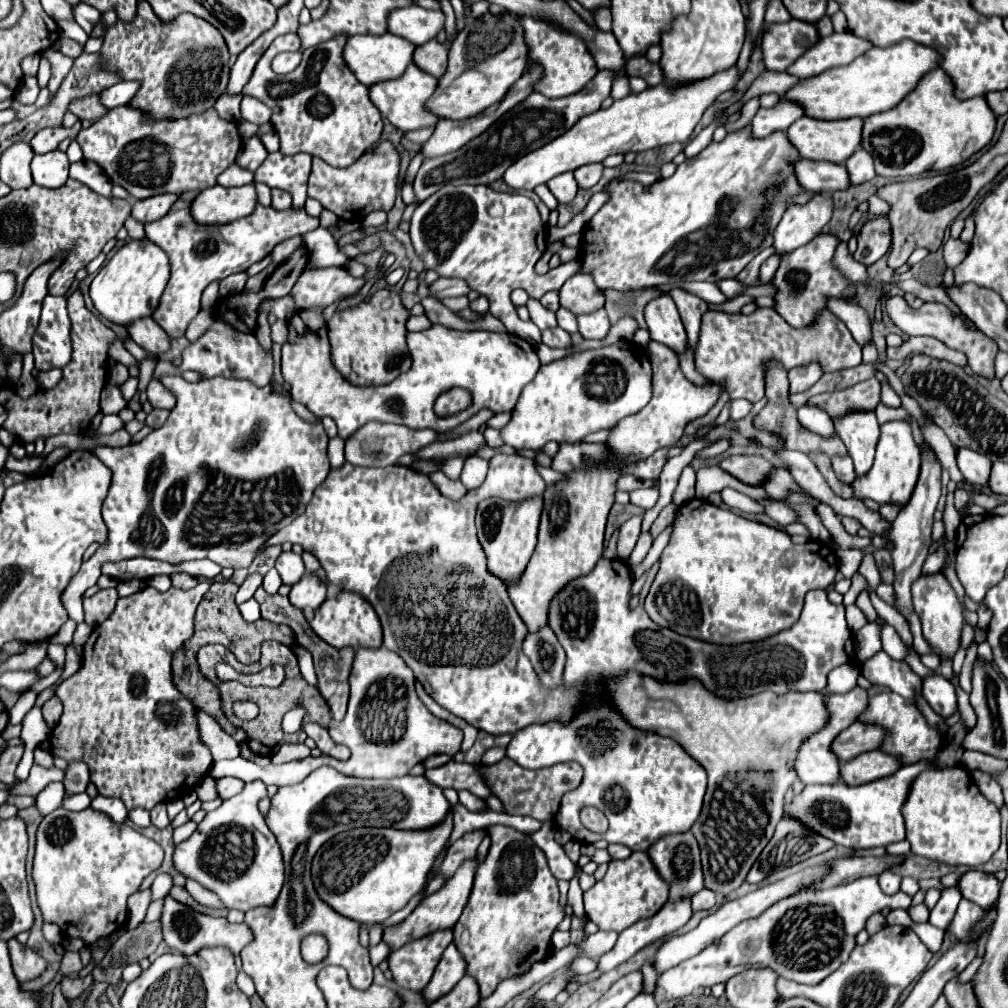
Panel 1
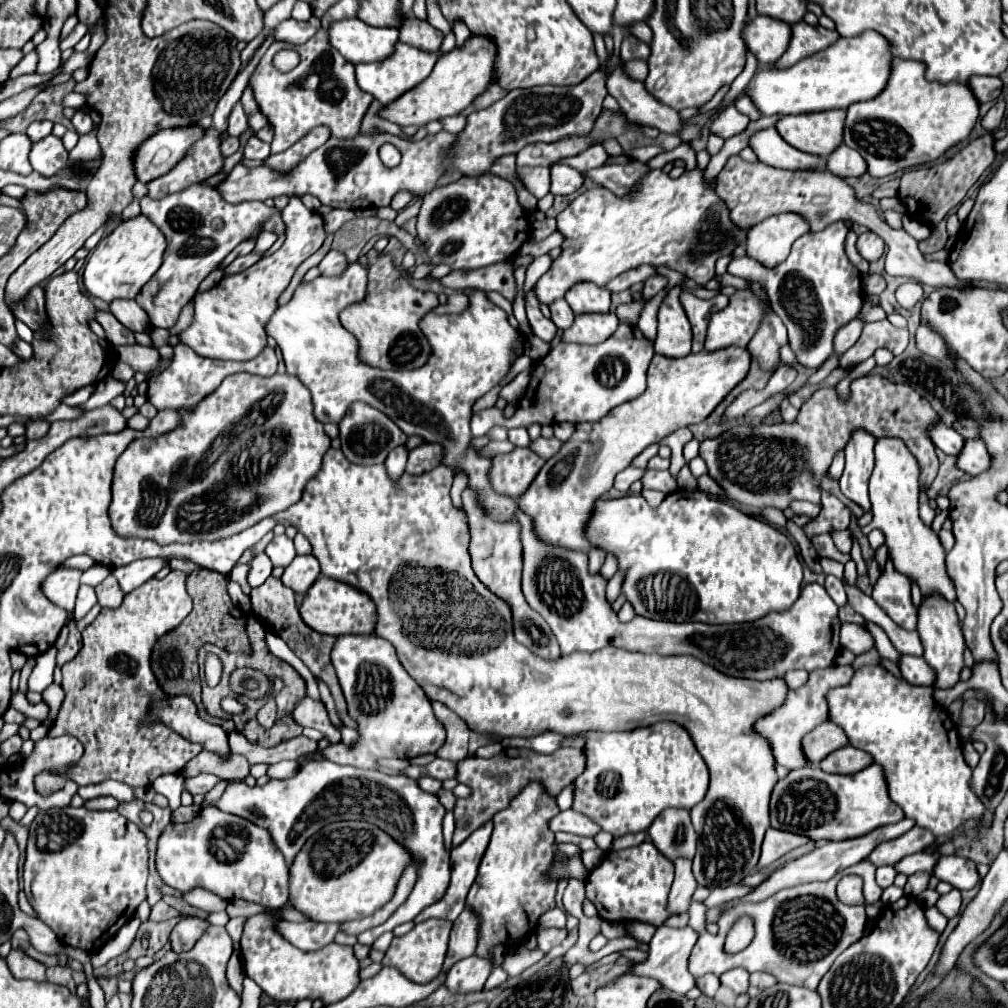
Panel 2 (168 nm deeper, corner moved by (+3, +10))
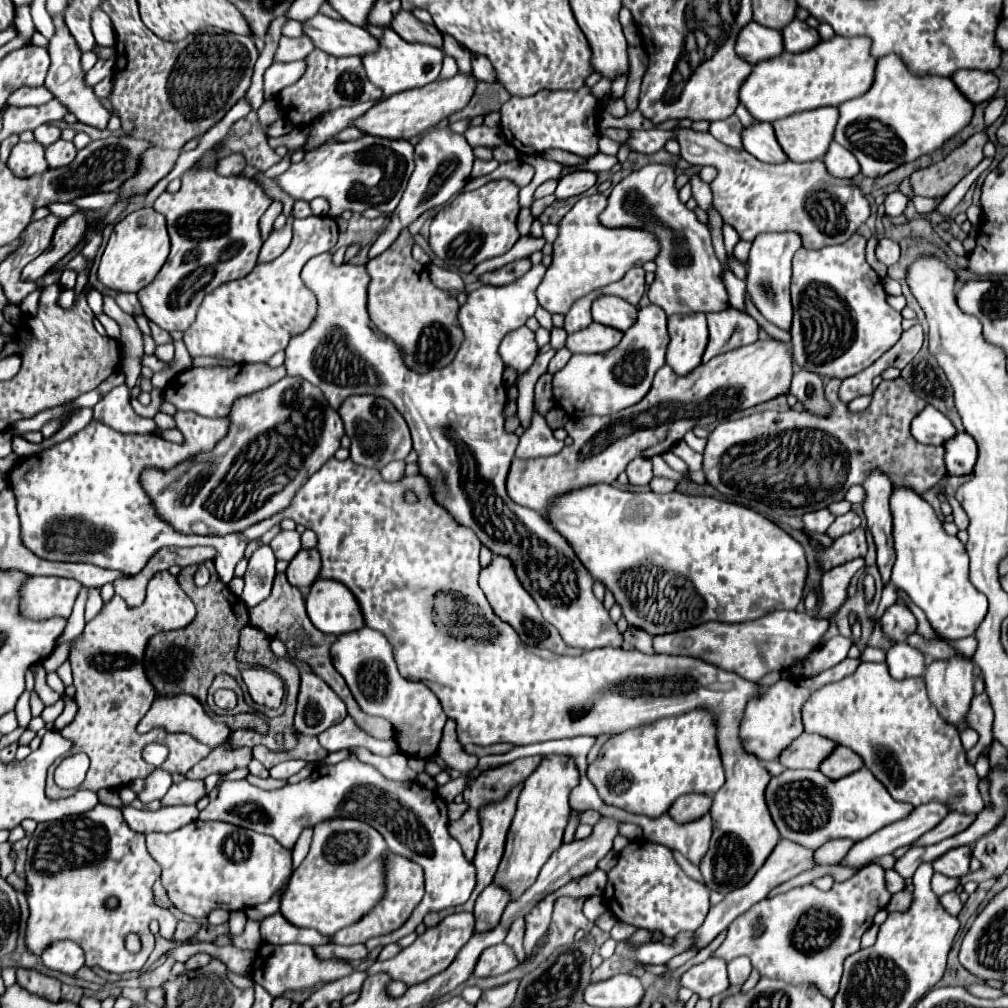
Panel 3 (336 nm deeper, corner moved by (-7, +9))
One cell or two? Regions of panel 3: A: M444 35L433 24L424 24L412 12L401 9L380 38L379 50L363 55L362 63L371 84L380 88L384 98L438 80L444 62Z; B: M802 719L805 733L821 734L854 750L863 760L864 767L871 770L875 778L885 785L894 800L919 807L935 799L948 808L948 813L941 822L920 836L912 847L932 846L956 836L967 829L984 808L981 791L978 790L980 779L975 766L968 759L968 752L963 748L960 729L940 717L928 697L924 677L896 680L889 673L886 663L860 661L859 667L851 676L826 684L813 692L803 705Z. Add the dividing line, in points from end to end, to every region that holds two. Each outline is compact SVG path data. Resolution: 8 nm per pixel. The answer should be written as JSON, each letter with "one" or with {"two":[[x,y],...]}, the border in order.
{"A":{"two":[[390,26],[407,41],[426,43],[441,49]]},"B":{"two":[[948,811],[973,813],[975,815]]}}

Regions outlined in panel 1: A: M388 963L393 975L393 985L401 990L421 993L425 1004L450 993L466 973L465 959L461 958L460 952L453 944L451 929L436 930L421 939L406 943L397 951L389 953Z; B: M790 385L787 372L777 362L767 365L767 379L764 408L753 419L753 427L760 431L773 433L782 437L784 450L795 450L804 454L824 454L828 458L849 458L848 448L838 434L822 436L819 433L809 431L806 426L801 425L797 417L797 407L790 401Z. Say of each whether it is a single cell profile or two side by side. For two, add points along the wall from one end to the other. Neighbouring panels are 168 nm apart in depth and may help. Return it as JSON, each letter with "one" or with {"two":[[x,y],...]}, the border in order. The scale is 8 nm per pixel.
{"A":{"two":[[452,943],[443,951],[427,983],[418,991]]},"B":"one"}

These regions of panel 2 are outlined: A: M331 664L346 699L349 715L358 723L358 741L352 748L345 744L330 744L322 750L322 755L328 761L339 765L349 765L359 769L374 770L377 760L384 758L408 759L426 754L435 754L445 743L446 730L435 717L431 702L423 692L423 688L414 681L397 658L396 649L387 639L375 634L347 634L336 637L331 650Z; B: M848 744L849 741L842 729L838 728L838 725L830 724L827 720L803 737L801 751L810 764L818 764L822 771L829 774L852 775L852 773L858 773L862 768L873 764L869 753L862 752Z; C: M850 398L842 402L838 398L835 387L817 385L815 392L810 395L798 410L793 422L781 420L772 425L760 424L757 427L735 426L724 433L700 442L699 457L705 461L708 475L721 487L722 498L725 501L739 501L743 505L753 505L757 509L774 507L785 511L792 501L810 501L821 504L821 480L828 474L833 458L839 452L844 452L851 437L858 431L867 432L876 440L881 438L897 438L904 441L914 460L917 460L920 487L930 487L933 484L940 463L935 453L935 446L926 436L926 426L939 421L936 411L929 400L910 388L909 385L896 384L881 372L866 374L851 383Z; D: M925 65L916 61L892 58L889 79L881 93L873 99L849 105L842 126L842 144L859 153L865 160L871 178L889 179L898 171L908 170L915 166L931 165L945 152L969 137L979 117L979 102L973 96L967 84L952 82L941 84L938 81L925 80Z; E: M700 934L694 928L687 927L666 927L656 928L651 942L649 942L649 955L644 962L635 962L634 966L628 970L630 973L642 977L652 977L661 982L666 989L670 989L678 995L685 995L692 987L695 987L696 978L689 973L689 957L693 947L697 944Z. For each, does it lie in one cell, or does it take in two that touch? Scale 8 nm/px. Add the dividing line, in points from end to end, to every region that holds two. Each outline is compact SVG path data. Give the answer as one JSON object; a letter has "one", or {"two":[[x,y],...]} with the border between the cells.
{"A":"one","B":{"two":[[847,744],[832,750],[817,763]]},"C":"one","D":"one","E":"one"}

